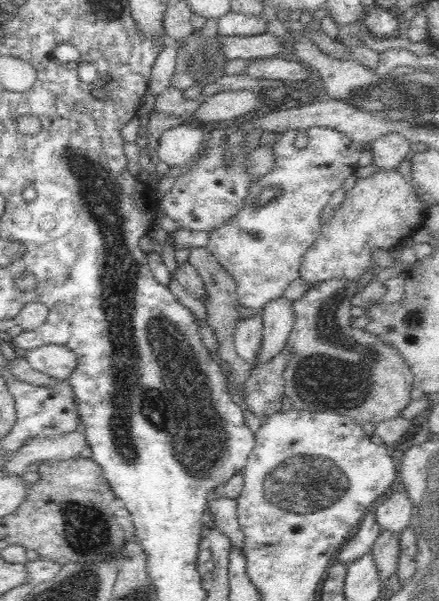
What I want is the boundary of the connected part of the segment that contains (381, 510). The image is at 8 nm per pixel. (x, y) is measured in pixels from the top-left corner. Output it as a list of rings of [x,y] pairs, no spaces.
[[[400,483],[396,485],[398,488],[384,496],[374,509],[380,530],[400,535],[401,531],[409,526],[413,506],[404,486]]]

